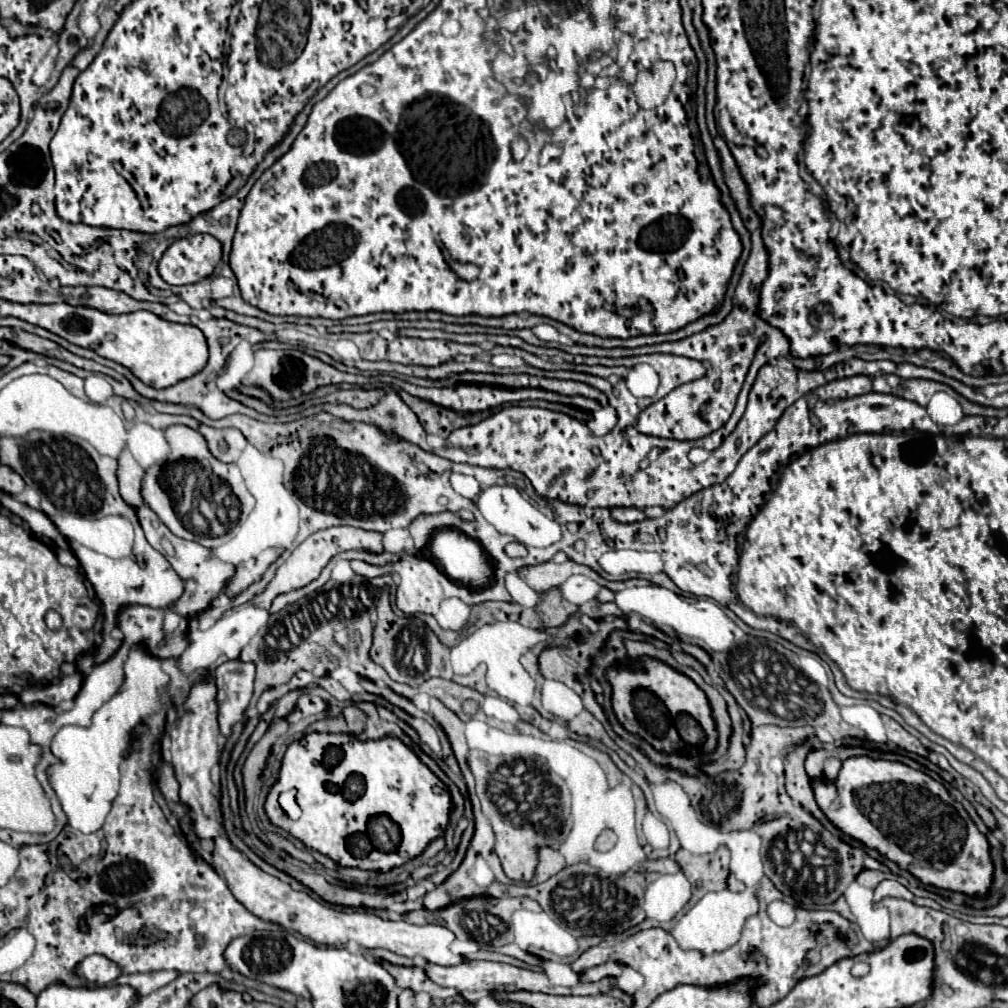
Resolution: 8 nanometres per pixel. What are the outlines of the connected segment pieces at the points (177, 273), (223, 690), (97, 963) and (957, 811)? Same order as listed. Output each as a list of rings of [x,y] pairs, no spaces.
[[[207,233],[173,241],[159,259],[159,275],[169,285],[189,285],[209,277],[221,261],[221,243]]]
[[[241,659],[225,661],[215,669],[215,679],[217,679],[217,703],[219,703],[219,727],[221,727],[223,735],[231,735],[231,725],[235,725],[243,717],[243,711],[247,709],[247,705],[251,701],[255,665],[243,663]]]
[[[91,955],[77,965],[77,975],[89,979],[91,983],[107,985],[107,983],[115,981],[117,977],[121,977],[123,971],[115,961],[103,957],[103,955]]]
[[[857,755],[857,757],[847,757],[843,761],[843,767],[835,781],[827,781],[825,777],[813,779],[813,793],[817,805],[837,829],[855,837],[863,845],[877,849],[887,859],[895,861],[901,869],[913,873],[921,883],[935,885],[941,889],[961,891],[967,895],[979,895],[979,897],[987,895],[993,879],[989,843],[985,835],[981,835],[975,823],[969,819],[963,805],[957,803],[949,795],[949,791],[927,773],[911,769],[899,761],[885,761],[885,759],[871,759],[865,755]]]

